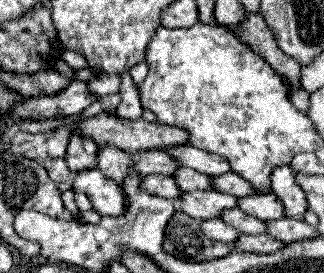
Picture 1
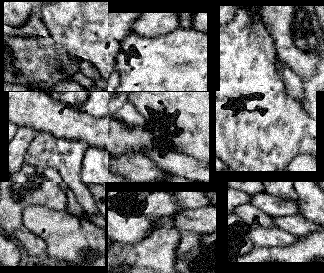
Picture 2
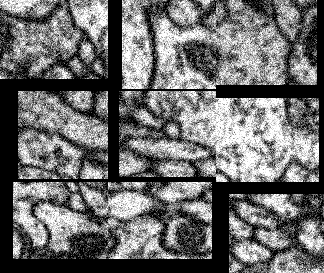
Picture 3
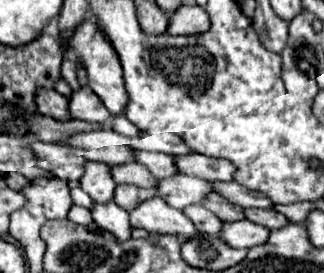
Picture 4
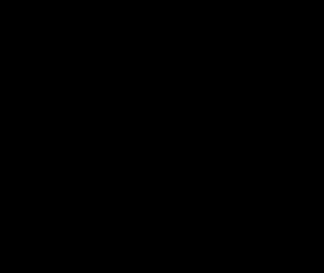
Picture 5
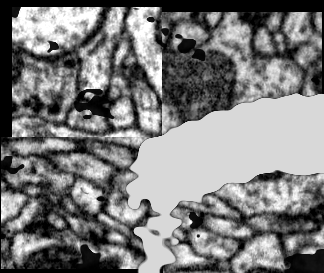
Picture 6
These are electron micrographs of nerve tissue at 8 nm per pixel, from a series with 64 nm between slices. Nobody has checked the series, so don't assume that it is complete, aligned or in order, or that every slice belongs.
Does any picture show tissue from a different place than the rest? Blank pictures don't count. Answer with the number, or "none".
none

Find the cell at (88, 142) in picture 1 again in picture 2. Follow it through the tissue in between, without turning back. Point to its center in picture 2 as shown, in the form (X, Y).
(100, 164)

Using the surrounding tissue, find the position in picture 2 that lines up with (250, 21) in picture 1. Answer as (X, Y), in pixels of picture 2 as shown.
(246, 19)

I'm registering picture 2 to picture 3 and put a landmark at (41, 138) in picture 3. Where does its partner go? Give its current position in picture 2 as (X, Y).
(46, 142)

